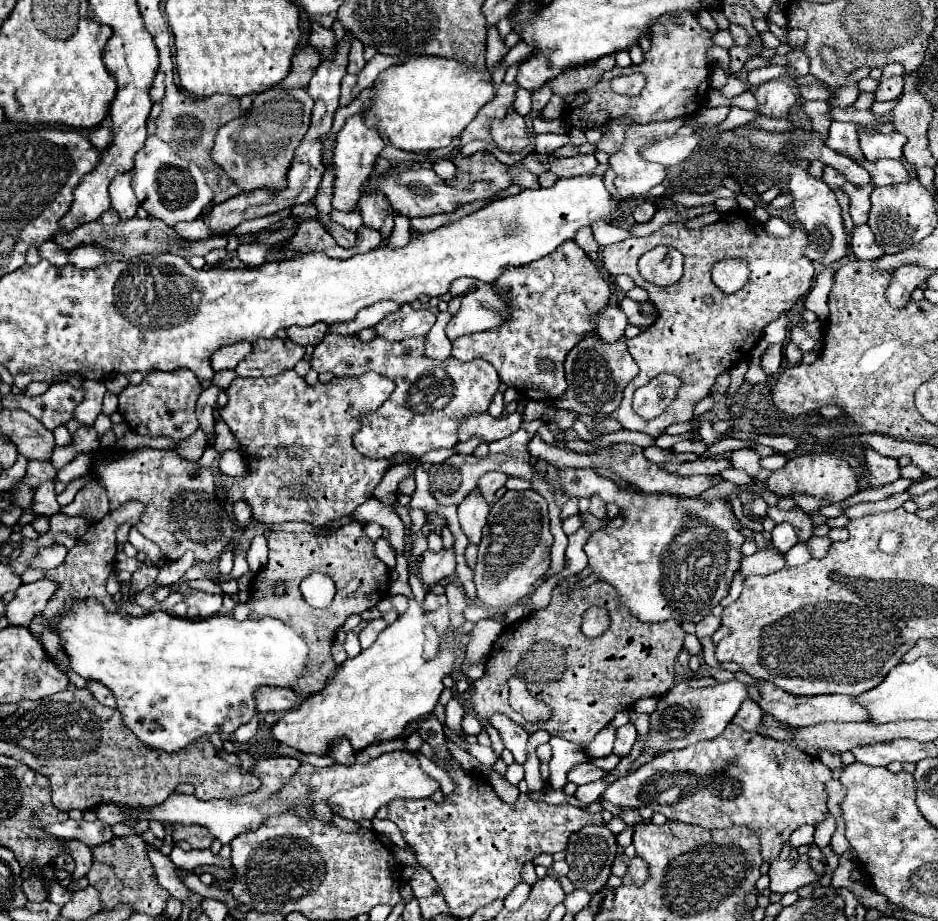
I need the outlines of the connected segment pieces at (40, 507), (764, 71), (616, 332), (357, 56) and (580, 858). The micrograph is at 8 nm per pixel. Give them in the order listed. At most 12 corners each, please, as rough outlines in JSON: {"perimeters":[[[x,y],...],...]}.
{"perimeters":[[[54,481],[42,483],[32,501],[36,513],[62,513]],[[781,65],[751,70],[747,79],[753,86],[782,77]],[[608,305],[596,319],[600,337],[620,341],[628,317]],[[358,39],[350,41],[348,73],[360,73],[366,65],[362,57],[364,45]],[[586,825],[568,841],[568,879],[598,893],[612,875],[616,835]]]}

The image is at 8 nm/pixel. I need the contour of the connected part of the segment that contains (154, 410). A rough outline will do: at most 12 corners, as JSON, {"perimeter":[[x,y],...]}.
{"perimeter":[[188,369],[126,387],[132,431],[180,441],[198,429],[202,387]]}

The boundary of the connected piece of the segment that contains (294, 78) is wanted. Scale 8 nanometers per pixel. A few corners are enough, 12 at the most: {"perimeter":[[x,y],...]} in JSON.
{"perimeter":[[306,47],[292,57],[290,73],[280,87],[308,87],[318,51]]}

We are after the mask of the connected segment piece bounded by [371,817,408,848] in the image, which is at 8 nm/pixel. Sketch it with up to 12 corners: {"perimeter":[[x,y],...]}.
{"perimeter":[[374,817],[375,832],[386,834],[395,846],[408,847],[396,824],[388,819]]}

